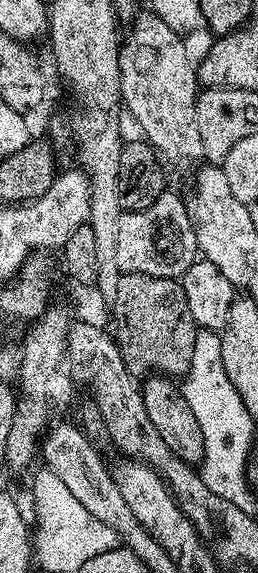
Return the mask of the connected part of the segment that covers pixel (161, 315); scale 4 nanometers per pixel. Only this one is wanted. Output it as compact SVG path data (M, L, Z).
M143 273L122 274L111 307L117 322L117 348L130 375L148 377L160 373L183 377L189 372L199 331L187 309L187 297L178 280Z

